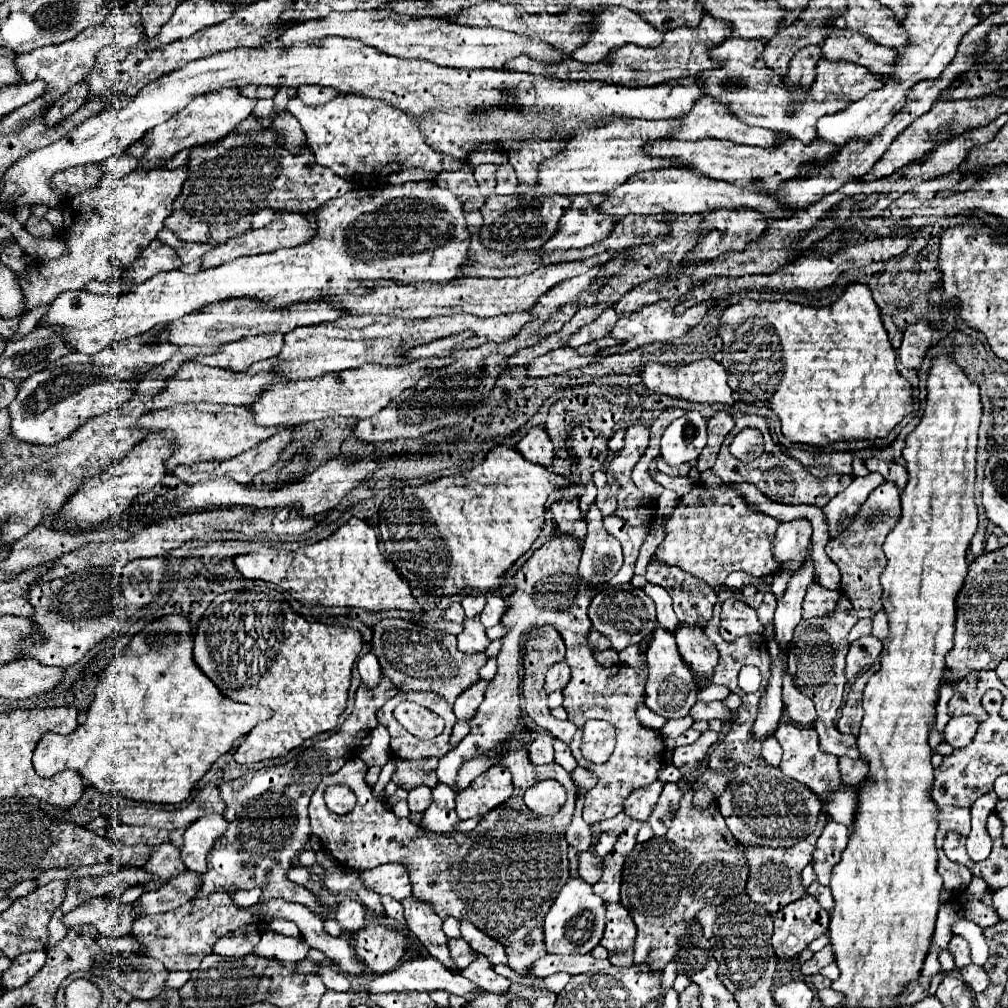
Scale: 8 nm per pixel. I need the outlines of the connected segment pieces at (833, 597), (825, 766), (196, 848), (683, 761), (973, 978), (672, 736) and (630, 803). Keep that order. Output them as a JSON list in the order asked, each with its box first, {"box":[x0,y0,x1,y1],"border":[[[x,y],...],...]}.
[{"box":[802,581,842,619],"border":[[[812,581],[806,589],[806,597],[804,597],[804,603],[802,603],[802,619],[832,615],[840,595],[842,595],[840,591],[824,589],[816,581]]]},{"box":[774,723,842,797],"border":[[[782,723],[776,729],[774,737],[778,739],[778,743],[784,749],[784,757],[782,757],[782,763],[780,763],[780,769],[782,769],[784,775],[808,785],[818,797],[830,795],[830,791],[834,791],[836,787],[842,785],[840,773],[836,769],[838,757],[820,751],[820,747],[818,747],[818,733],[812,727],[798,729],[798,727],[794,727],[794,723]]]},{"box":[182,815,228,873],"border":[[[208,815],[200,821],[194,821],[188,825],[184,833],[184,847],[182,861],[190,871],[206,873],[208,871],[208,853],[212,851],[212,845],[226,835],[228,823],[222,815]]]},{"box":[672,731,720,773],"border":[[[704,731],[700,735],[700,739],[688,747],[678,747],[674,751],[674,759],[672,763],[682,771],[682,773],[690,773],[694,769],[700,769],[708,757],[710,747],[720,739],[718,733],[714,731]]]},{"box":[960,965,988,993],"border":[[[968,965],[968,967],[964,967],[962,971],[960,971],[960,977],[962,977],[962,981],[974,991],[974,993],[980,993],[980,991],[984,991],[986,987],[988,987],[988,975],[984,975],[984,971],[982,971],[982,967],[978,967],[978,965]]]},{"box":[662,717,694,747],"border":[[[684,717],[684,719],[674,719],[674,721],[666,721],[664,729],[662,729],[662,739],[664,743],[670,747],[684,731],[688,731],[690,727],[694,725],[694,719],[692,717]]]},{"box":[624,781,664,821],"border":[[[654,781],[652,785],[636,789],[636,793],[632,793],[628,797],[628,801],[624,803],[624,813],[636,821],[648,821],[654,805],[662,793],[662,787],[664,787],[662,781]]]}]

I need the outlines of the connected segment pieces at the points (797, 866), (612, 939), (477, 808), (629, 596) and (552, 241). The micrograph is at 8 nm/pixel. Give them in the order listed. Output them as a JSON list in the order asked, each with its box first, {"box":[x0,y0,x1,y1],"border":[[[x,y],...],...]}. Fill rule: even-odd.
[{"box":[746,813,830,915],"border":[[[822,813],[816,831],[808,839],[798,841],[790,849],[782,849],[782,847],[778,847],[778,849],[772,849],[772,847],[746,847],[746,857],[748,857],[748,867],[750,867],[746,891],[748,891],[750,899],[764,905],[764,909],[770,915],[778,913],[788,903],[794,903],[794,901],[798,901],[800,897],[806,895],[806,887],[800,881],[800,873],[812,861],[812,851],[816,847],[816,839],[820,837],[820,829],[824,829],[828,819],[830,817],[826,813]]]},{"box":[600,903,636,965],"border":[[[621,903],[608,904],[606,931],[600,945],[608,949],[608,959],[612,965],[632,963],[634,939],[636,939],[636,925],[630,913],[622,907]]]},{"box":[456,765,512,819],"border":[[[494,765],[472,781],[468,789],[456,796],[456,812],[460,819],[484,815],[502,805],[512,795],[512,775],[504,765]]]},{"box":[588,591,658,651],"border":[[[610,591],[610,593],[598,593],[592,603],[590,603],[590,609],[588,609],[588,617],[592,621],[592,627],[596,631],[600,631],[602,635],[606,635],[610,641],[612,641],[612,647],[616,651],[622,651],[630,645],[638,645],[644,637],[648,637],[658,625],[656,625],[656,613],[654,613],[654,603],[652,601],[642,601],[638,595],[642,593],[634,593],[634,591]]]},{"box":[542,193,616,249],"border":[[[604,193],[574,195],[572,205],[566,209],[558,223],[558,231],[548,239],[542,249],[582,249],[606,239],[614,229],[616,217],[600,211],[602,201]]]}]

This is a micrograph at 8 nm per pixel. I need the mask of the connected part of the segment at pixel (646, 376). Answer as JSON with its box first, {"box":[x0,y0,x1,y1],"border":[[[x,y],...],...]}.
{"box":[642,359,734,405],"border":[[[700,359],[686,367],[666,367],[660,363],[646,363],[642,369],[642,381],[644,385],[658,395],[668,395],[674,399],[684,399],[692,403],[708,403],[708,405],[734,405],[732,389],[728,387],[728,377],[724,373],[724,367],[716,363],[714,359]]]}

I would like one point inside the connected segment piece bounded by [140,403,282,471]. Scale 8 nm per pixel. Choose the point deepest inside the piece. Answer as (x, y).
(205, 432)

